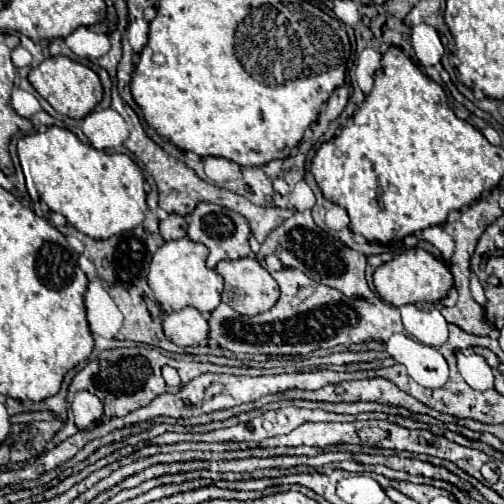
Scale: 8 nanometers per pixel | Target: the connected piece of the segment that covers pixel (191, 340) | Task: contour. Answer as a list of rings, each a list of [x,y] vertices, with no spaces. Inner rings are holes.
[[[196,308],[164,314],[162,328],[166,338],[178,346],[200,346],[208,338],[208,322]]]

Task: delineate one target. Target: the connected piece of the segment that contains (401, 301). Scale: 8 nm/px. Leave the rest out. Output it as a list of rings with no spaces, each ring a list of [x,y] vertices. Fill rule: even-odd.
[[[422,248],[406,250],[394,260],[382,264],[380,268],[376,268],[372,280],[380,298],[394,306],[416,304],[416,302],[436,302],[444,298],[448,290],[454,286],[454,278],[450,276],[448,266],[442,260],[436,260],[432,254],[428,254]]]

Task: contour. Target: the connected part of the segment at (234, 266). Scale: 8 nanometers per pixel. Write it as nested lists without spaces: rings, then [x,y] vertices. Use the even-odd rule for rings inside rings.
[[[238,258],[238,260],[224,260],[216,264],[216,272],[224,278],[224,290],[222,290],[222,302],[226,302],[232,310],[244,316],[256,316],[266,310],[270,310],[278,300],[278,284],[274,284],[274,278],[268,270],[260,266],[256,258]]]

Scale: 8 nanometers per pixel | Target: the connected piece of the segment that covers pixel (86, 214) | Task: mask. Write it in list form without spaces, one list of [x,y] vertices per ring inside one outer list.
[[[50,126],[18,140],[18,158],[33,202],[39,197],[52,212],[62,214],[76,230],[106,240],[142,224],[146,206],[142,170],[126,154],[106,154],[80,142],[70,130]]]

